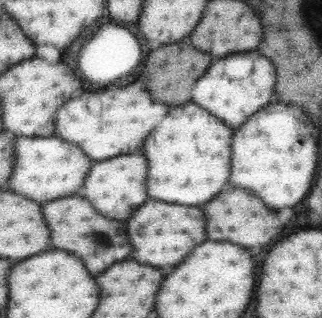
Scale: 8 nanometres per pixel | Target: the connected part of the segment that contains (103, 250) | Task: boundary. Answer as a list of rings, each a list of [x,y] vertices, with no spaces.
[[[78,194],[60,198],[60,200],[56,199],[54,202],[44,204],[42,212],[44,212],[48,228],[52,230],[50,232],[52,234],[52,246],[76,254],[84,262],[88,272],[94,276],[104,272],[106,268],[110,268],[114,262],[128,258],[132,252],[130,238],[128,238],[126,228],[124,228],[126,224],[102,216],[100,211],[94,210],[94,206],[88,198],[82,198]]]

